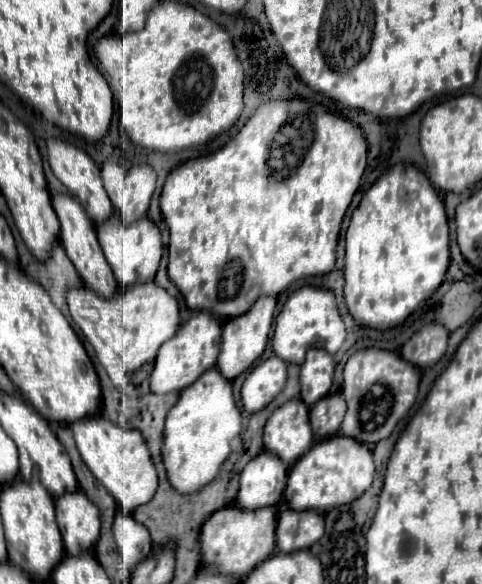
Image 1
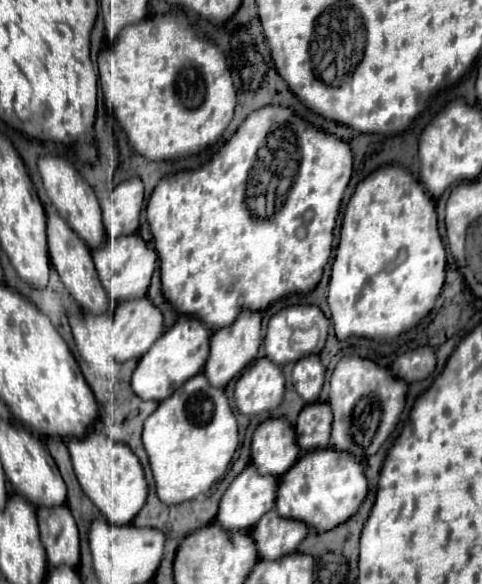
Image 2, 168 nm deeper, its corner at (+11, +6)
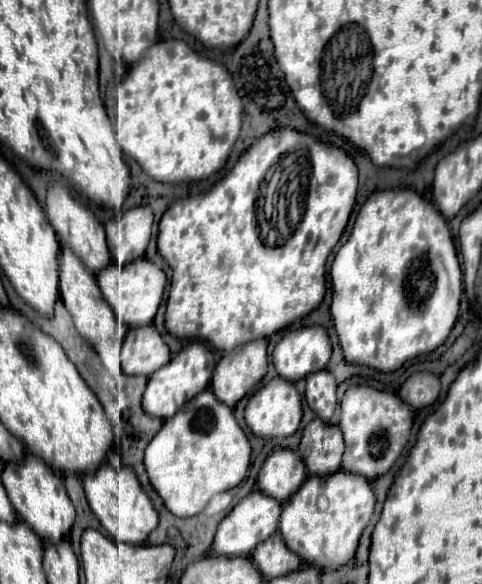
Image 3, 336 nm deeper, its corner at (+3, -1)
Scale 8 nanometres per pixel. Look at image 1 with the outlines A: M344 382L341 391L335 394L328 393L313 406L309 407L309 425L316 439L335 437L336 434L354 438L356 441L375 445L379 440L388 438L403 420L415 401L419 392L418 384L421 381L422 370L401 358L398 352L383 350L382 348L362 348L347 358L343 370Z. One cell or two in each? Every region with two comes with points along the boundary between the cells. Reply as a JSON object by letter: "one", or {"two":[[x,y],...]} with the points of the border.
{"A":{"two":[[341,391],[340,393],[346,406],[340,422],[339,432]]}}

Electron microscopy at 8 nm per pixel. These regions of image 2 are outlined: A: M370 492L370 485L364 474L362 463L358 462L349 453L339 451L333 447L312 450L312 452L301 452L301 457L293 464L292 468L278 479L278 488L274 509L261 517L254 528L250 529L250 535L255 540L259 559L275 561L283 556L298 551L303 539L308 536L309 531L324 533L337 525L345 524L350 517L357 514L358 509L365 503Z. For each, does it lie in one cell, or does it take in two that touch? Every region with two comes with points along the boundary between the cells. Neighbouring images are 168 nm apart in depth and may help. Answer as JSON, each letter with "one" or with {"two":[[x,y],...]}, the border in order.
{"A":{"two":[[273,510],[281,516],[300,520],[310,530]]}}

